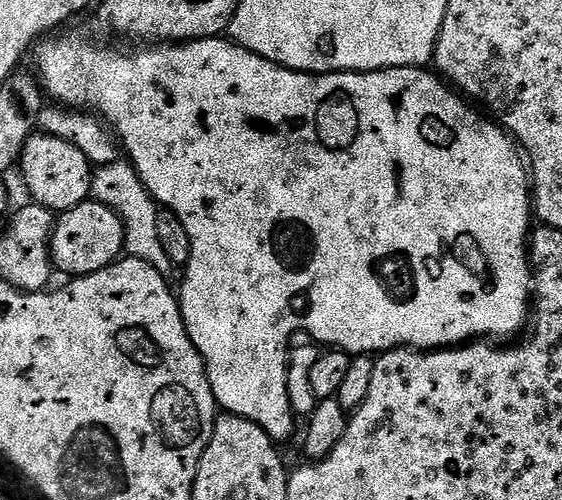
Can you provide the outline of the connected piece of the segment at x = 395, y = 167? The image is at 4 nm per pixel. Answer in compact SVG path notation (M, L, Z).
M222 35L205 37L199 41L185 43L158 43L153 47L142 47L139 53L134 54L125 53L122 49L113 49L110 45L97 45L96 42L89 41L86 37L58 37L55 41L50 40L43 40L37 46L37 49L39 49L36 73L40 78L45 96L47 98L55 97L53 100L59 106L69 107L74 111L89 111L101 118L116 134L117 140L122 145L123 143L126 144L126 151L124 147L125 156L133 165L157 204L163 209L171 209L180 219L180 223L184 223L184 231L188 231L188 239L192 239L192 255L190 261L184 267L186 282L182 285L182 293L180 292L182 318L192 343L204 359L206 374L212 387L212 395L219 410L225 411L231 417L243 417L252 423L256 423L276 443L283 443L282 441L288 440L294 433L296 415L289 407L270 409L270 385L281 386L283 384L288 364L288 346L291 344L290 336L293 333L300 332L301 329L310 336L307 338L313 339L322 347L333 347L351 355L381 355L389 353L392 349L403 347L433 351L473 343L479 339L510 339L513 333L520 332L525 325L527 328L532 317L532 290L534 288L534 271L530 260L532 174L527 162L524 160L524 154L514 138L501 125L491 120L489 116L479 112L463 94L451 88L437 72L426 67L415 67L412 69L377 69L371 73L297 73L294 69L285 69L282 65L272 63L268 59L248 51L243 45L235 45L233 41Z

